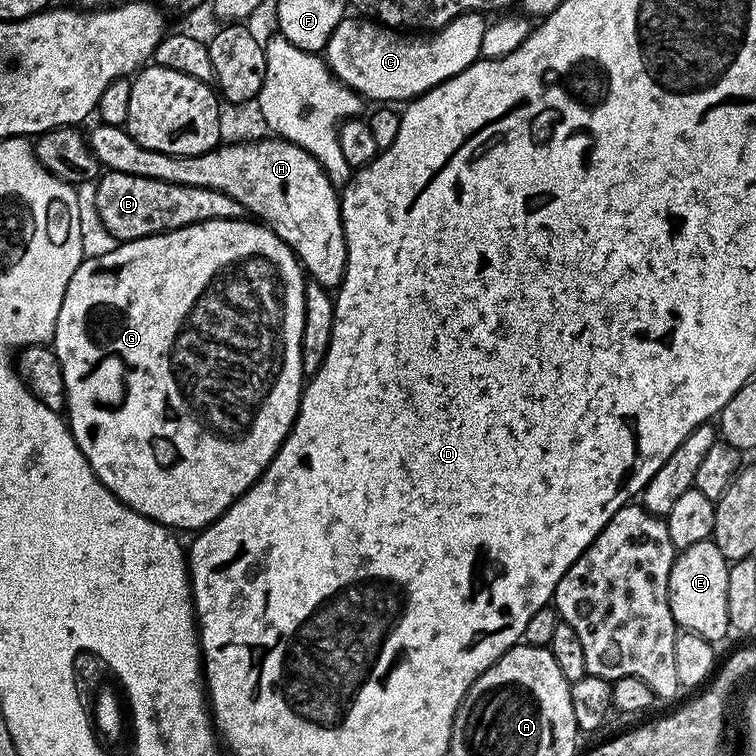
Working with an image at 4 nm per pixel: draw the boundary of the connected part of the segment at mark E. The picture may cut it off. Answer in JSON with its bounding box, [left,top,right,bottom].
[668,539,730,642]

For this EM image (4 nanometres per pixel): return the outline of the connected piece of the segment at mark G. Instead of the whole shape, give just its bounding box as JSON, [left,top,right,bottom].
[54,219,306,530]

